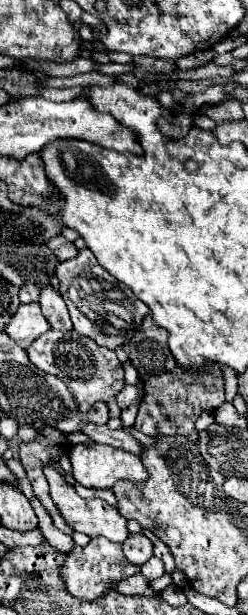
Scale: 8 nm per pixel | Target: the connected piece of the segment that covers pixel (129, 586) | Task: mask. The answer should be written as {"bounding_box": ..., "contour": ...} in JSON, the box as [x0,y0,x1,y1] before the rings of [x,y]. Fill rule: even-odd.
{"bounding_box":[113,574,159,596],"contour":[[[133,574],[129,578],[119,580],[117,584],[113,584],[113,590],[121,592],[121,594],[139,594],[139,596],[159,596],[157,592],[153,592],[147,586],[147,580],[143,578],[143,574]]]}

